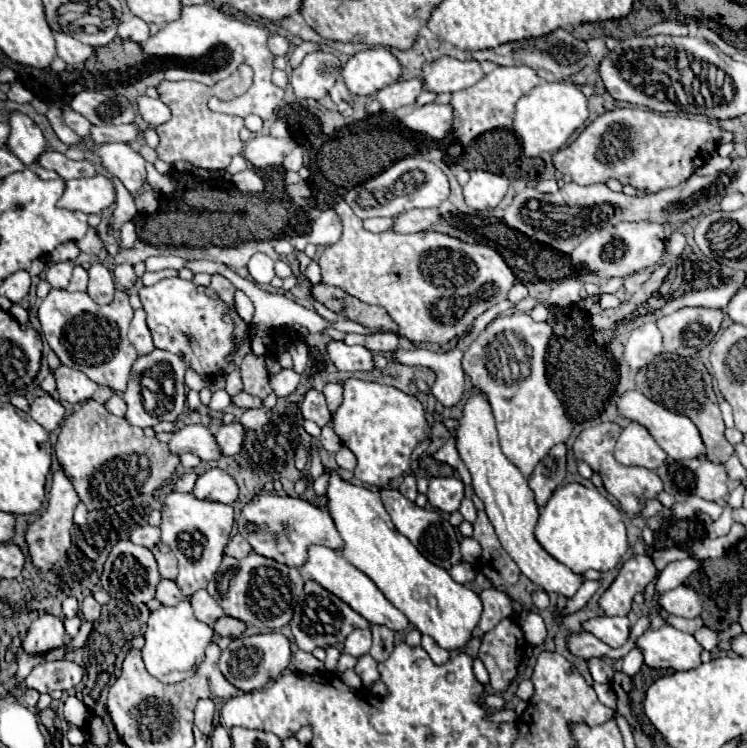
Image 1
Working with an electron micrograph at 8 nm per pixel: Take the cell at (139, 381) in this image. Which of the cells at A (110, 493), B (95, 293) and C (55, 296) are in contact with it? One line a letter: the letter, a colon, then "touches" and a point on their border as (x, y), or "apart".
A: touches (129, 423)
B: apart
C: touches (129, 376)

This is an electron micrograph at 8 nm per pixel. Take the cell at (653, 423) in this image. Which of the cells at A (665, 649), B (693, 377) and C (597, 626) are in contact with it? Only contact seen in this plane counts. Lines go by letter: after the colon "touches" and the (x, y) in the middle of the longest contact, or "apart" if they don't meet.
A: apart
B: touches (676, 413)
C: apart

